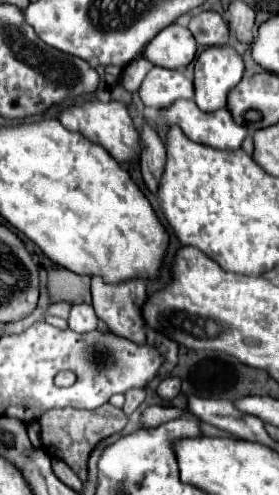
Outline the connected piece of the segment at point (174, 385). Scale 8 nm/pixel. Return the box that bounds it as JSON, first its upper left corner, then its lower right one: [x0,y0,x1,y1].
[157,377,181,399]

